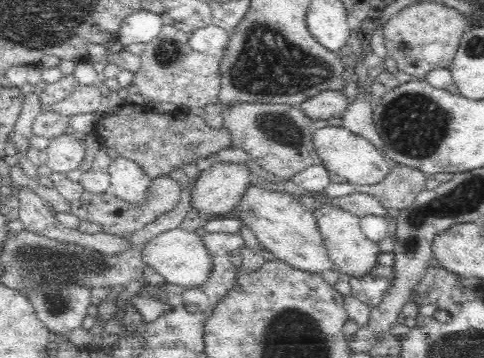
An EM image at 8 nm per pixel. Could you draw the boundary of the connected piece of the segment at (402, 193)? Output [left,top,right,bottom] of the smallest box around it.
[356,166,426,214]

